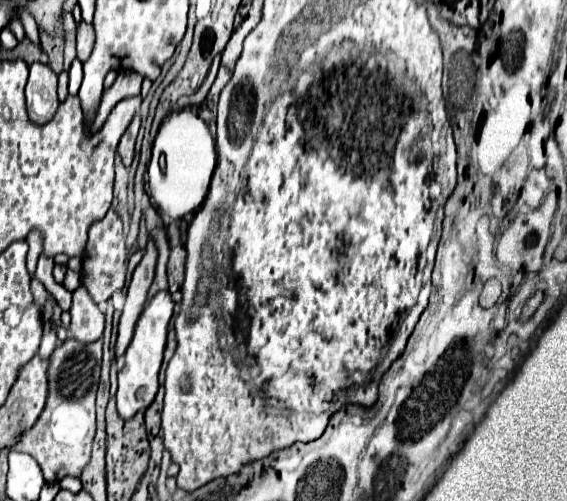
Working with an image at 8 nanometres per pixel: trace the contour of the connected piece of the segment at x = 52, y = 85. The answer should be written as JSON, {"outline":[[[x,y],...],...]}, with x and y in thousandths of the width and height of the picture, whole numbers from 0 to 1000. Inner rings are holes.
{"outline":[[[72,124],[55,128],[44,192],[48,192],[48,224],[55,244],[62,248],[86,244],[97,232],[104,212],[101,148]]]}

